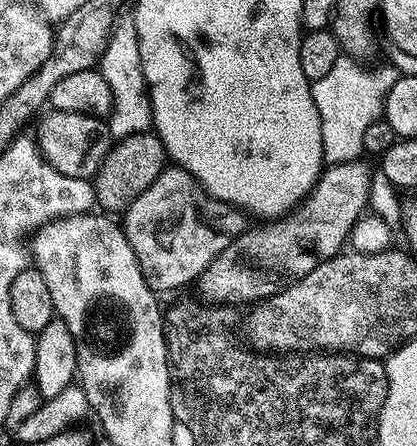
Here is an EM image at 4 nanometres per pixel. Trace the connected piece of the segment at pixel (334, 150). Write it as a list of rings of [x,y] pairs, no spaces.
[[[342,55],[323,79],[312,82],[315,107],[321,120],[323,155],[329,165],[358,160],[363,154],[363,134],[383,113],[386,93],[401,78],[393,64],[383,63],[377,70],[360,65],[353,55]]]

